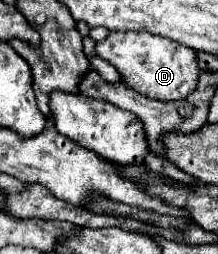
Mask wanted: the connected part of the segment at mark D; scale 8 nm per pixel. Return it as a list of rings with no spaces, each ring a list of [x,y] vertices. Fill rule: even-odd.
[[[111,32],[107,40],[97,44],[97,56],[111,62],[129,88],[155,100],[183,100],[197,86],[199,64],[195,52],[175,40],[163,40],[161,36],[151,36],[147,32]]]

